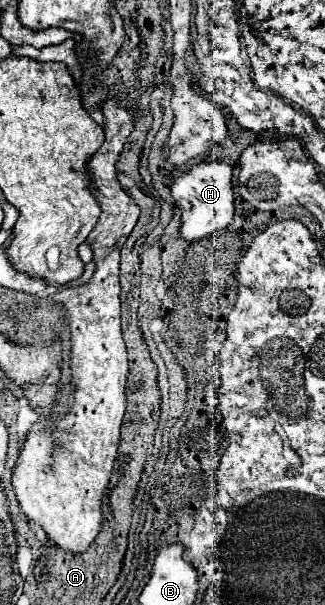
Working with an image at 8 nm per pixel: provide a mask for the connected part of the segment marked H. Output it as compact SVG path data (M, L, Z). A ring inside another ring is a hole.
M212 161L212 163L202 163L192 167L188 173L184 173L172 183L170 193L182 211L180 233L188 241L208 237L216 231L222 231L222 227L226 229L232 223L232 217L234 217L232 169L222 169L222 161Z

